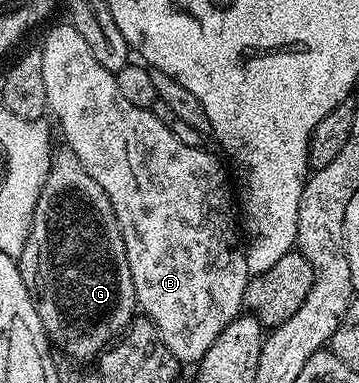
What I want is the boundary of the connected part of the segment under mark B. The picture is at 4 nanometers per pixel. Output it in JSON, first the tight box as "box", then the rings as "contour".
{"box":[41,24,249,364],"contour":[[[69,24],[55,26],[43,38],[41,43],[43,55],[41,56],[41,76],[45,76],[45,96],[47,97],[48,111],[59,121],[59,126],[63,129],[63,138],[66,149],[72,150],[81,160],[85,172],[105,188],[105,192],[111,201],[113,212],[117,216],[117,224],[121,228],[121,236],[125,240],[125,256],[129,260],[129,272],[133,276],[133,288],[135,289],[135,300],[138,309],[146,317],[151,319],[157,332],[161,332],[161,340],[169,348],[169,352],[174,358],[178,358],[180,363],[191,364],[198,363],[200,358],[209,352],[209,344],[221,336],[221,332],[233,321],[238,318],[244,309],[243,297],[249,281],[247,272],[247,256],[244,247],[241,245],[241,226],[237,221],[237,202],[231,199],[231,186],[227,183],[227,174],[223,171],[223,166],[207,151],[203,146],[190,146],[181,144],[165,124],[151,110],[142,110],[137,108],[137,104],[129,104],[125,96],[121,96],[121,88],[117,88],[117,80],[112,71],[101,68],[97,64],[97,56],[93,56],[93,51],[89,49],[89,44],[85,44],[85,39],[81,37],[81,32]]]}

